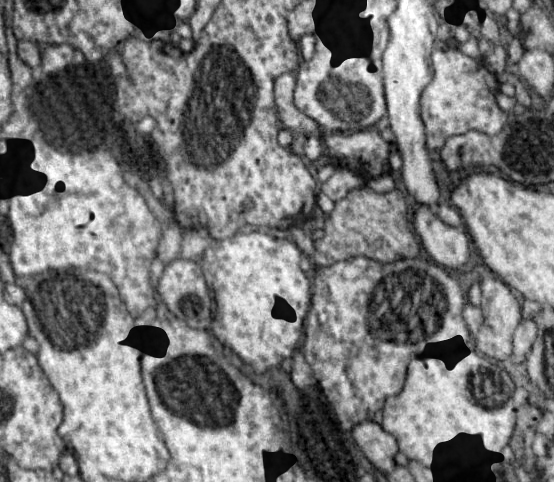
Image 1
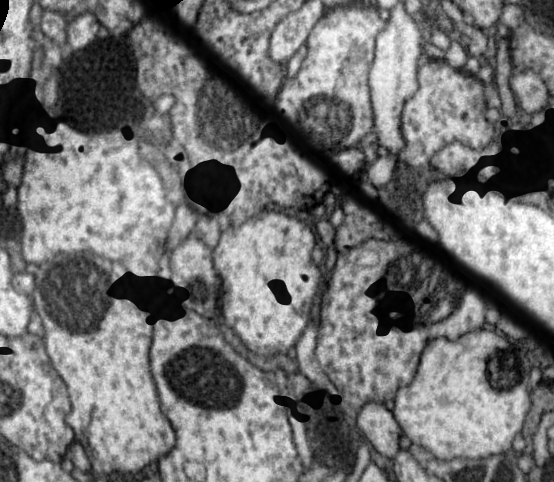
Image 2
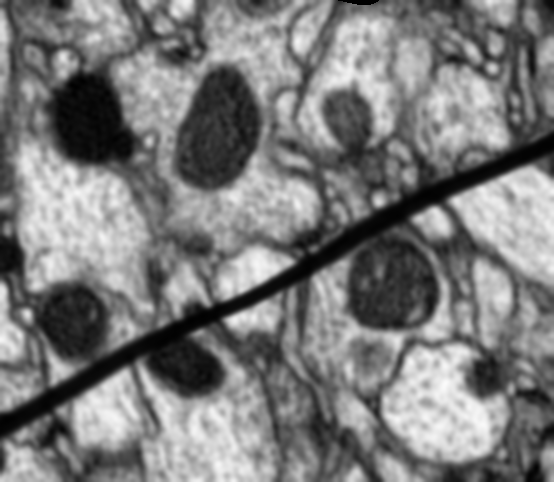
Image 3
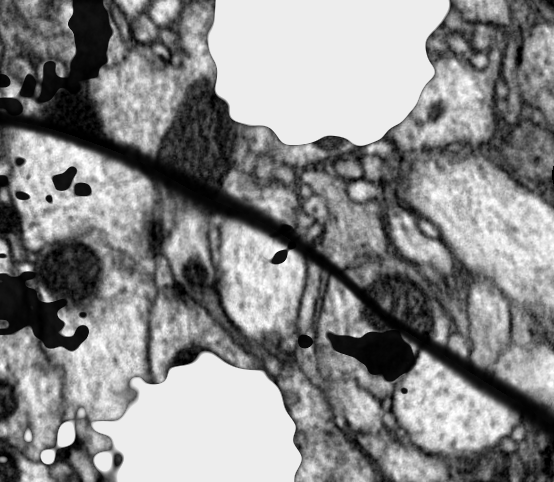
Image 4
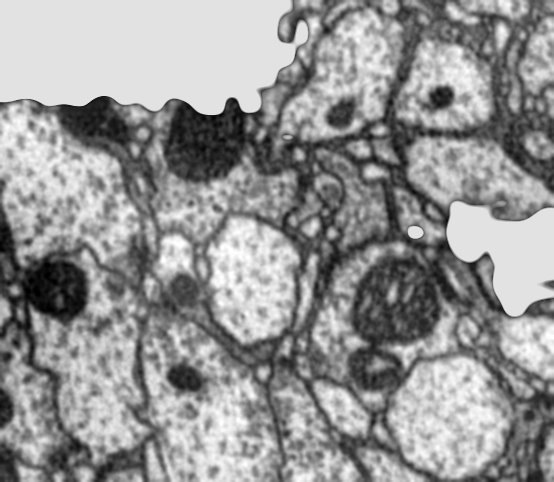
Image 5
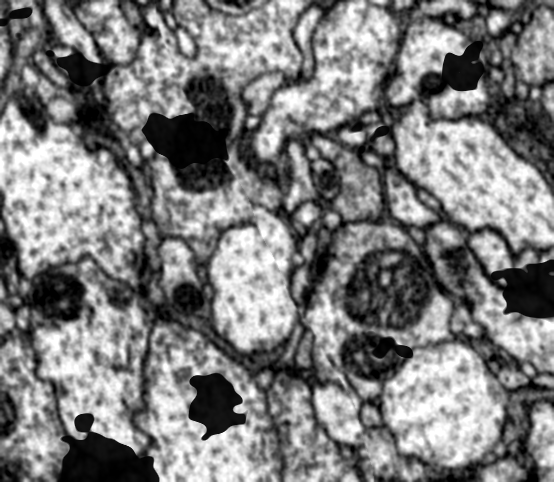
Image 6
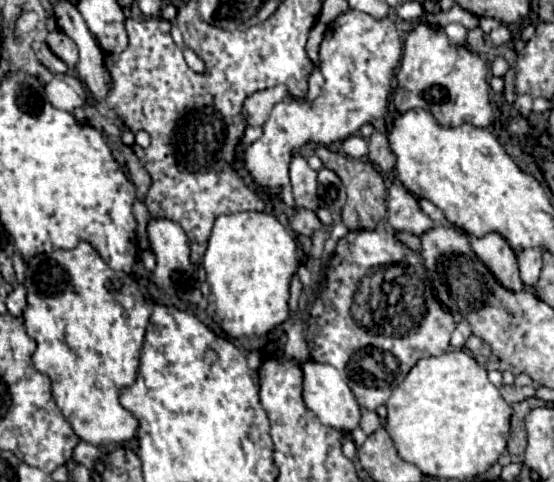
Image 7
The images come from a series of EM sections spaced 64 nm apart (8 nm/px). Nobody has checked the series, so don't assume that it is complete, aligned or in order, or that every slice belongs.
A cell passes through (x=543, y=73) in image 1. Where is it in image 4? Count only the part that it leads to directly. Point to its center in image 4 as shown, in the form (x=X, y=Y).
(x=552, y=109)

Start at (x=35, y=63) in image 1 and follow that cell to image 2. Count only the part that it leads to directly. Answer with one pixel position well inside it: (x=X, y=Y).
(x=52, y=23)

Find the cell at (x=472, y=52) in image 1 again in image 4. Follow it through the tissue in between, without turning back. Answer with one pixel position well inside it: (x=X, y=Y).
(x=458, y=45)

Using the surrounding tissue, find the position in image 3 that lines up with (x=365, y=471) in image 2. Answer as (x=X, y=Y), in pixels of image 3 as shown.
(x=350, y=470)

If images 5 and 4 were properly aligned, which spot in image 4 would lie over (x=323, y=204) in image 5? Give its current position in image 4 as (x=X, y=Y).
(x=313, y=224)

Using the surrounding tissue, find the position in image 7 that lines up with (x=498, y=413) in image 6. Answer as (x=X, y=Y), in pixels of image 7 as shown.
(x=502, y=425)

